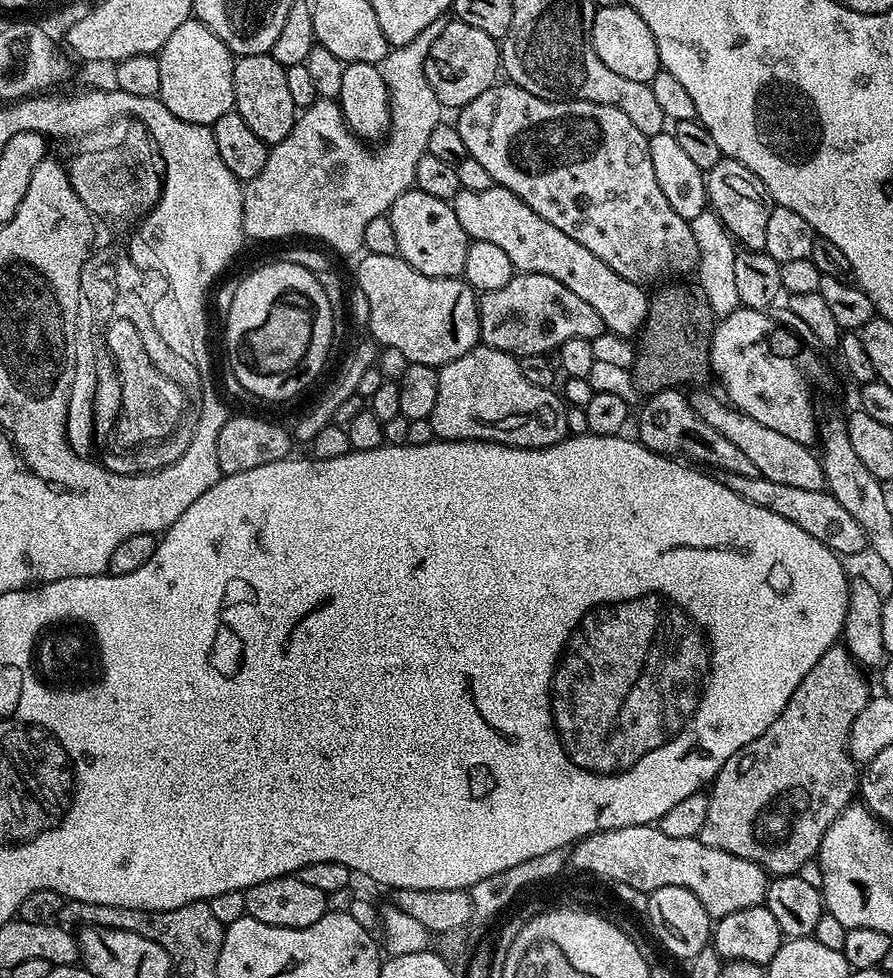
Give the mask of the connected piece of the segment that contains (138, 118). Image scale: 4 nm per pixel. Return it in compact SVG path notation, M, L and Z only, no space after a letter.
M141 113L130 117L130 122L137 128L131 130L130 138L114 146L103 147L104 176L68 176L74 186L74 192L92 213L93 217L113 224L113 229L133 226L143 220L160 201L160 192L164 188L164 159L160 148L147 133L150 125L146 124Z

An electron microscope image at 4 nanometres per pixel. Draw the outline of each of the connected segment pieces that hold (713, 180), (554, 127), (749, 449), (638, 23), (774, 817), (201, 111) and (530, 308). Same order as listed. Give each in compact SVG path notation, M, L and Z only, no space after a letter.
M722 158L707 169L707 203L724 224L724 229L737 245L750 252L763 252L766 246L766 225L774 206L766 186L746 165L737 160Z
M497 82L491 88L482 90L482 94L478 94L478 98L474 98L474 102L459 109L455 116L454 123L458 134L462 134L462 142L466 142L468 155L472 156L474 162L479 162L490 173L493 185L518 194L518 198L522 198L522 202L526 202L526 206L530 206L530 210L534 210L534 214L542 214L542 218L546 218L546 222L550 222L550 226L558 226L558 230L562 230L562 234L570 234L570 238L574 238L574 242L586 246L586 250L590 250L590 254L602 258L602 262L606 262L606 266L610 266L610 270L614 270L614 274L622 274L622 278L641 286L649 286L648 284L656 286L661 282L671 281L673 278L687 277L684 276L687 272L695 273L697 271L700 255L698 254L698 242L694 242L691 223L684 220L683 216L670 206L665 195L662 194L662 189L658 186L657 179L654 178L653 163L650 162L649 137L644 136L642 130L638 130L638 126L634 126L634 122L630 122L630 118L626 118L626 114L622 114L622 110L618 110L614 106L602 106L598 102L543 100L511 82Z
M708 392L691 394L692 408L705 422L730 442L734 442L754 462L759 475L770 478L770 482L782 482L786 486L798 486L802 490L825 490L819 455L809 445L793 442L775 430L770 430L770 426L754 422L754 418L750 418L745 412L736 411L719 395L717 396L711 396Z
M618 2L614 6L596 9L592 23L592 45L594 54L602 58L609 70L614 70L614 74L622 78L630 78L630 82L651 84L662 70L658 46L654 42L654 34L650 34L650 26L646 26L646 22L642 22L642 18L627 3Z
M843 646L826 650L826 654L814 662L814 670L810 670L798 690L790 694L790 702L786 702L782 714L778 714L754 742L734 753L712 781L707 793L710 811L698 837L703 844L746 858L773 877L797 875L803 869L800 867L819 853L826 830L834 818L853 803L858 792L858 765L848 751L848 735L854 718L862 714L870 699L864 675L865 669Z
M189 18L166 38L158 53L162 86L158 99L182 122L211 126L234 108L234 54L201 20Z
M521 272L513 275L502 290L483 293L479 297L480 339L485 348L509 352L511 356L522 357L530 354L545 354L552 349L559 349L566 338L586 338L599 341L606 329L598 310L590 302L578 298L574 290L562 286L546 274Z

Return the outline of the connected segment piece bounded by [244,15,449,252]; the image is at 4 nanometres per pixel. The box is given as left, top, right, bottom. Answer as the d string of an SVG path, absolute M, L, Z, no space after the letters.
M447 15L434 18L434 22L430 22L430 26L422 30L422 34L418 34L400 48L392 48L386 58L380 61L378 67L382 78L386 78L392 124L388 128L386 139L379 146L369 146L348 131L348 123L344 121L344 115L336 100L317 98L310 107L303 109L303 119L298 126L292 128L290 134L282 138L282 142L269 147L262 174L247 181L244 188L245 237L280 240L283 236L313 236L314 239L329 244L336 252L363 249L362 234L366 234L368 223L373 218L385 215L391 209L392 203L415 185L418 158L422 158L427 152L434 126L442 123L442 105L434 94L434 86L430 86L426 76L426 60L430 54L430 46L438 42L438 34L446 30L448 22Z

